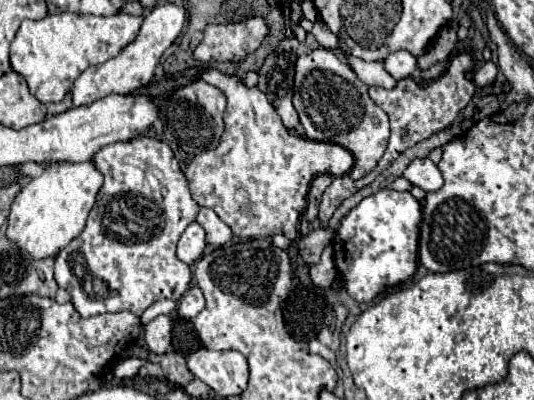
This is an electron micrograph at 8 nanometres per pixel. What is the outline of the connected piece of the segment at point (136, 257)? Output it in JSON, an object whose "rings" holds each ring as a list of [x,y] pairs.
{"rings":[[[139,136],[127,142],[109,144],[95,154],[95,166],[105,174],[101,196],[91,210],[83,232],[55,256],[55,280],[71,294],[73,306],[83,318],[121,310],[129,310],[141,318],[153,302],[163,298],[177,302],[189,290],[191,270],[177,260],[175,246],[183,230],[195,222],[199,206],[189,194],[187,180],[171,148],[161,140]]]}

